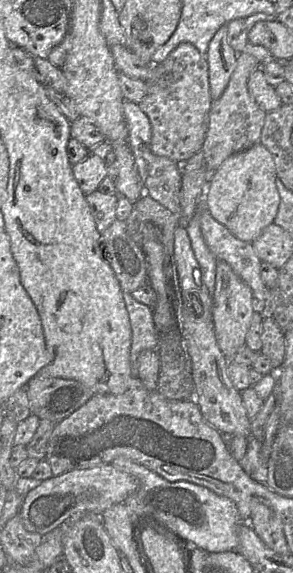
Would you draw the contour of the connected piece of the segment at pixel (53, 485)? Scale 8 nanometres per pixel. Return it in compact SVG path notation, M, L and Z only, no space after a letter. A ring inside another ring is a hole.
M106 464L89 469L73 470L44 480L24 497L19 511L24 528L31 533L45 535L65 521L77 521L88 513L102 513L123 502L138 487L138 480Z

